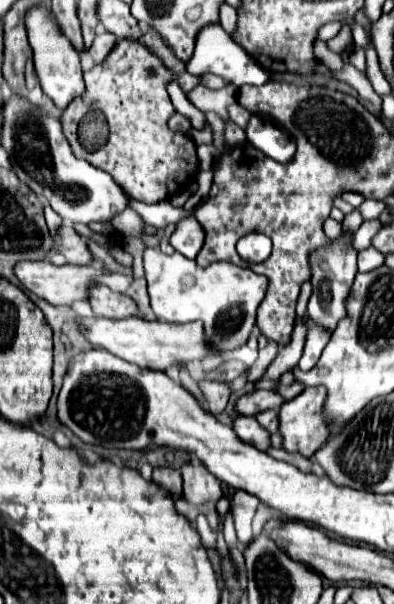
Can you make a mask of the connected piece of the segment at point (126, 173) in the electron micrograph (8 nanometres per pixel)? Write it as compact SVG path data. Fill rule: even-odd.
M119 39L111 53L105 57L105 61L97 63L93 69L85 71L85 95L73 99L69 107L65 109L61 123L63 133L69 137L71 147L75 147L75 153L83 159L87 159L93 167L107 171L117 185L125 189L127 195L131 195L137 201L143 203L161 203L171 199L173 195L185 191L189 183L195 181L197 175L197 147L191 137L185 133L169 129L167 121L176 111L171 103L167 85L177 79L173 71L169 71L161 59L139 39ZM87 111L103 111L107 117L107 131L105 127L97 127L95 121L95 135L93 133L81 133L81 123L87 115Z

